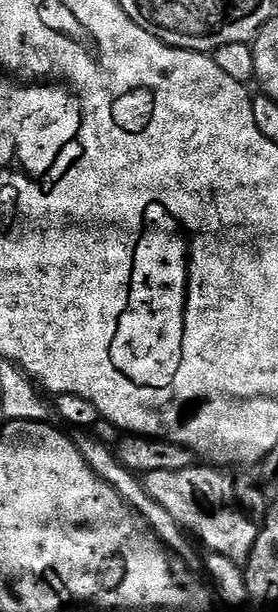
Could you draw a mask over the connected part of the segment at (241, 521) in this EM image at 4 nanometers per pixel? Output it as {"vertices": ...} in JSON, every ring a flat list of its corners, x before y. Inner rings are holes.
{"vertices":[[195,465,189,467,188,469,179,469,176,473,148,473,144,476,144,483,146,483,146,491,150,494,150,499,154,503,159,503,160,506,163,507,164,510,167,511,168,514,171,515,172,518,175,519,176,522,179,523,180,526,183,527,184,530,187,531,190,535,195,535,196,538,199,539,200,542,203,543,207,548,205,549,207,552,219,555,220,557,228,557,233,563,242,565,245,564,246,558,250,556,252,553,252,545,256,545,256,537,258,536,259,524,255,522,253,519,249,519,247,515,239,511,235,502,234,502,234,481,233,478,228,474,225,475,223,468,218,465,206,465,210,467,201,467,201,465]]}

